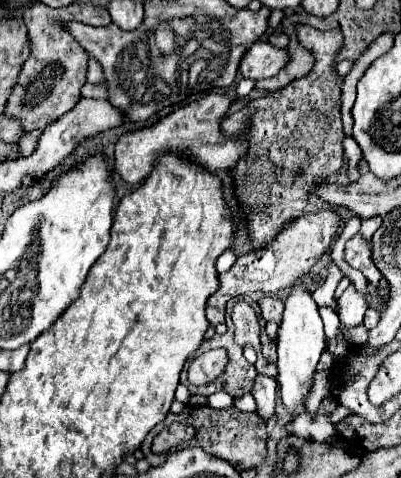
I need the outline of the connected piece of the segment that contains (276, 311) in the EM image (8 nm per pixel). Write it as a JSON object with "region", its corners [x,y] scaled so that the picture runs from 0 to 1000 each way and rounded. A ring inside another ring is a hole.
{"region":[[[661,619],[661,623],[646,628],[646,644],[651,644],[651,661],[656,661],[661,669],[701,674],[706,628],[696,628],[696,623],[676,623],[676,619]]]}

